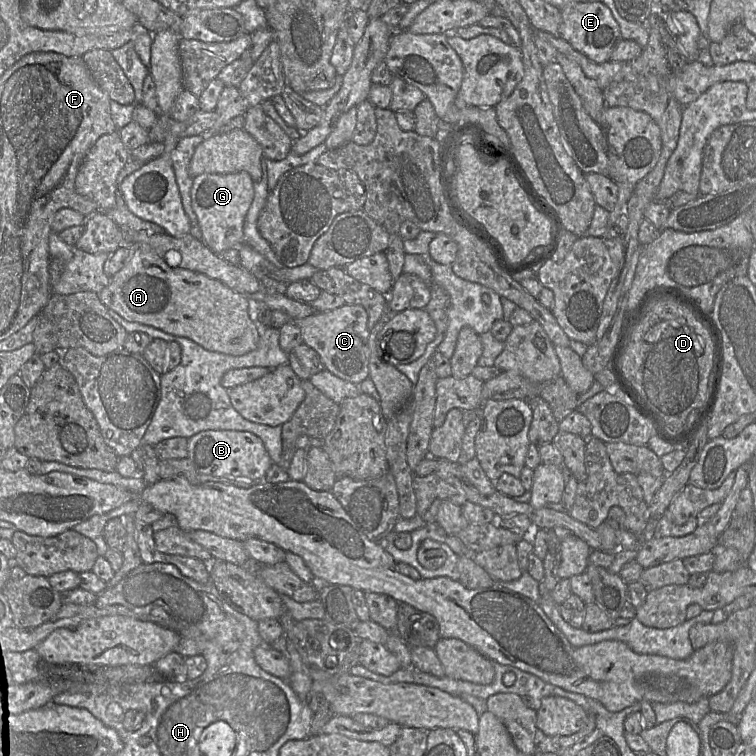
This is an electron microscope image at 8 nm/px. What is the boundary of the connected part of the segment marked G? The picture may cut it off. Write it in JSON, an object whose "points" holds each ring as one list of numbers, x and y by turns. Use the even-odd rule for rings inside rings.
{"points":[[244,171,230,174,201,174,193,180,192,206,198,217,205,245,214,253,240,249,247,213,254,199,254,181]]}

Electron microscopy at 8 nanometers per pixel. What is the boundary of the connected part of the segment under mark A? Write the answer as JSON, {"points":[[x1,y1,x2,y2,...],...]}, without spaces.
{"points":[[139,246,130,262,111,278,110,284,99,294,102,303,125,320,160,329,168,334,185,337,208,351,232,356,242,356,259,344,256,324,249,315,249,299,235,292,224,283,181,267,171,267,147,246]]}

